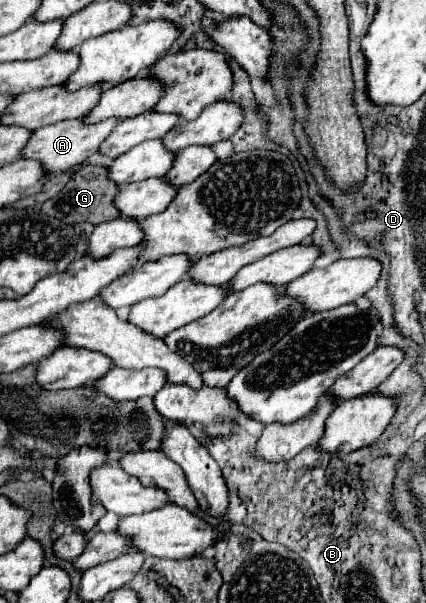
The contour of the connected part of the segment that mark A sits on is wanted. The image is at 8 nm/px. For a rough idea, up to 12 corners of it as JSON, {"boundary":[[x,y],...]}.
{"boundary":[[66,119],[32,133],[24,157],[46,173],[94,155],[122,119]]}

